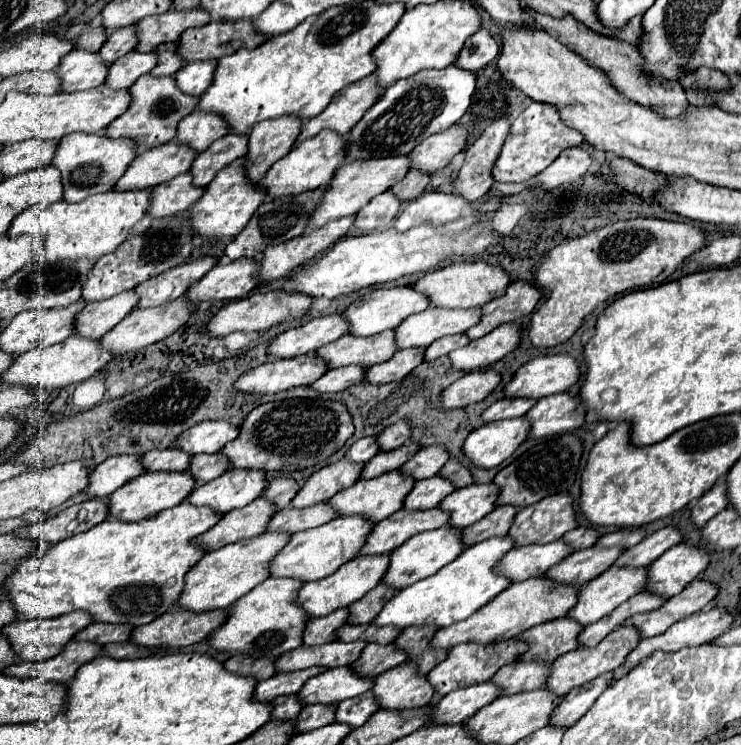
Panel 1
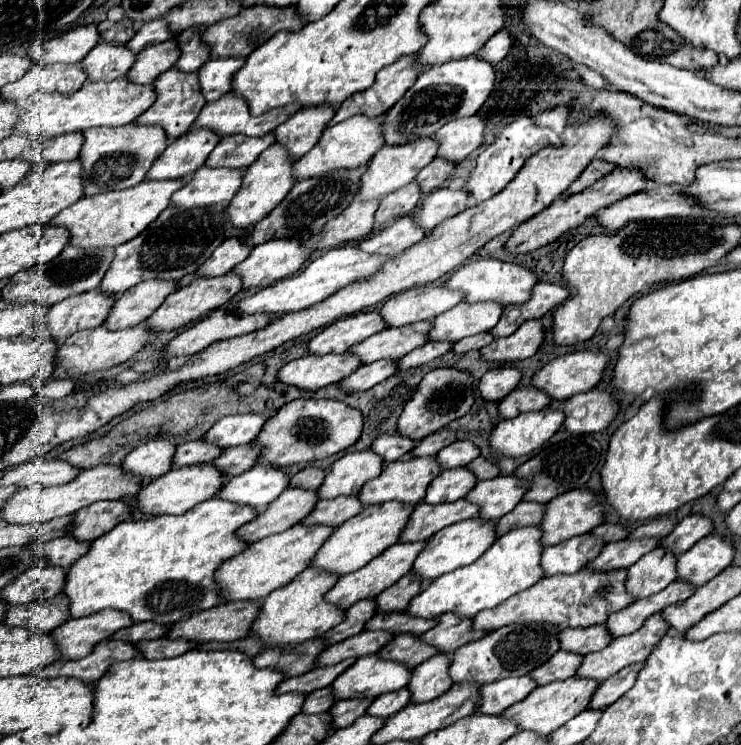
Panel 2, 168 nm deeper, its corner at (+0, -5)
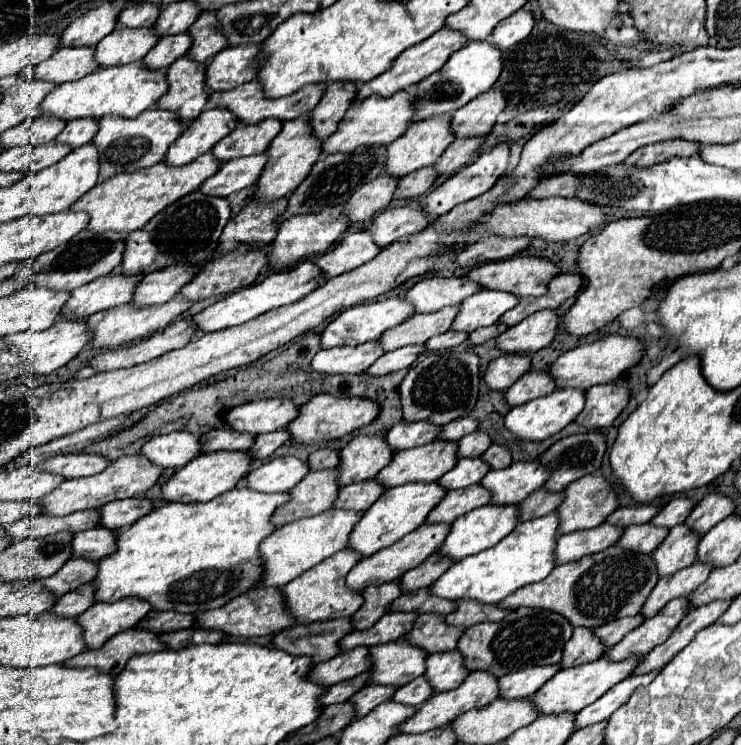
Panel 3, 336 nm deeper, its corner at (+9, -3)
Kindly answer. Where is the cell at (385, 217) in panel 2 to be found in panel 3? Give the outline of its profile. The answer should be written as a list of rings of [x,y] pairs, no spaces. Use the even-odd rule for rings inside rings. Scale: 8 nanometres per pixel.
[[[433,166],[429,168],[421,168],[413,174],[407,174],[405,178],[399,180],[397,190],[393,194],[393,200],[401,200],[401,198],[419,198],[423,196],[437,180],[437,174],[433,174]]]

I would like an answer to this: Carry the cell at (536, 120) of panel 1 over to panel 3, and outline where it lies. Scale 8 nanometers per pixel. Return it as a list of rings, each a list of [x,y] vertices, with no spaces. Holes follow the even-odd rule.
[[[499,142],[499,144],[495,144],[489,152],[483,152],[473,164],[461,168],[457,174],[449,176],[441,186],[437,186],[433,192],[429,192],[425,196],[425,200],[421,200],[421,206],[425,206],[427,214],[441,216],[441,214],[447,214],[453,206],[485,194],[487,190],[493,188],[493,184],[497,182],[497,178],[505,174],[507,164],[509,164],[509,156],[511,156],[511,142]]]

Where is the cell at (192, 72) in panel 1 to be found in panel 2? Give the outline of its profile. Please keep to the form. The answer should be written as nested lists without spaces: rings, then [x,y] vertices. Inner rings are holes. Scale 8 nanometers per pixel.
[[[208,60],[200,70],[198,78],[202,84],[202,94],[208,102],[218,100],[220,96],[230,92],[230,76],[238,72],[244,60]]]

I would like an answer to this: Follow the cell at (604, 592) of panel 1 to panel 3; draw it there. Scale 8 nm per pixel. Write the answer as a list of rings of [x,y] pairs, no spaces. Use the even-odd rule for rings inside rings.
[[[685,524],[673,526],[667,538],[661,542],[661,546],[657,546],[657,550],[651,554],[659,578],[671,576],[681,568],[691,566],[695,562],[699,538],[701,536],[693,538],[693,534],[689,534],[689,528]]]

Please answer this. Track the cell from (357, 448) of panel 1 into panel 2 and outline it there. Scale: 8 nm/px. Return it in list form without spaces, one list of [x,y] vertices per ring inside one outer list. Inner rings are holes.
[[[382,434],[378,440],[374,440],[370,450],[380,454],[388,464],[388,462],[394,462],[410,454],[416,448],[416,444],[418,444],[416,440],[410,440],[408,436],[402,436],[402,434],[390,434],[390,436]]]

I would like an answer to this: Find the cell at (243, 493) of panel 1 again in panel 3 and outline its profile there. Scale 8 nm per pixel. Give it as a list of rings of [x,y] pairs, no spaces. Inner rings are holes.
[[[279,456],[249,470],[241,484],[255,492],[289,492],[307,472],[309,466],[295,456]]]

